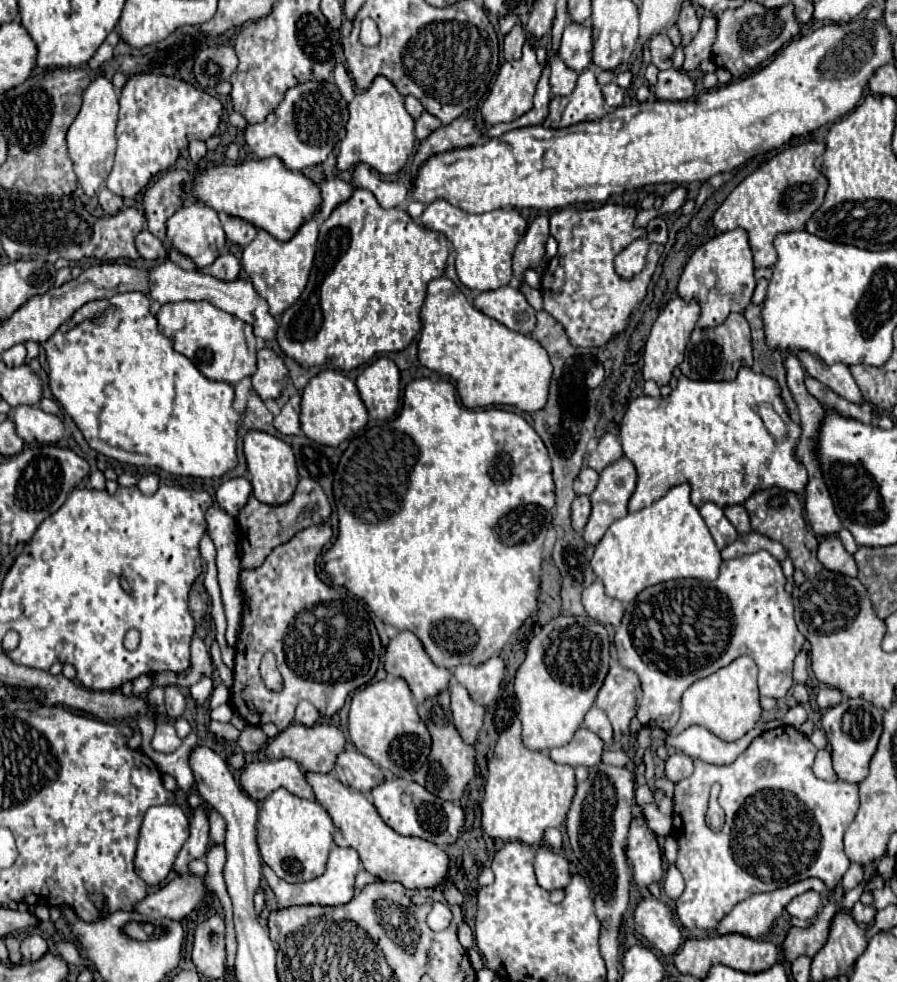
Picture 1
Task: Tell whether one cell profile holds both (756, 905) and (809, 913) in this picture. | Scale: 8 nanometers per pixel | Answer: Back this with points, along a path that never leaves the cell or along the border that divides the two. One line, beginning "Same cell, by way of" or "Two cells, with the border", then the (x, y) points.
Two cells, with the border (785, 912), (786, 906), (796, 896), (804, 894), (804, 892), (815, 890), (816, 892), (819, 892), (823, 895)

